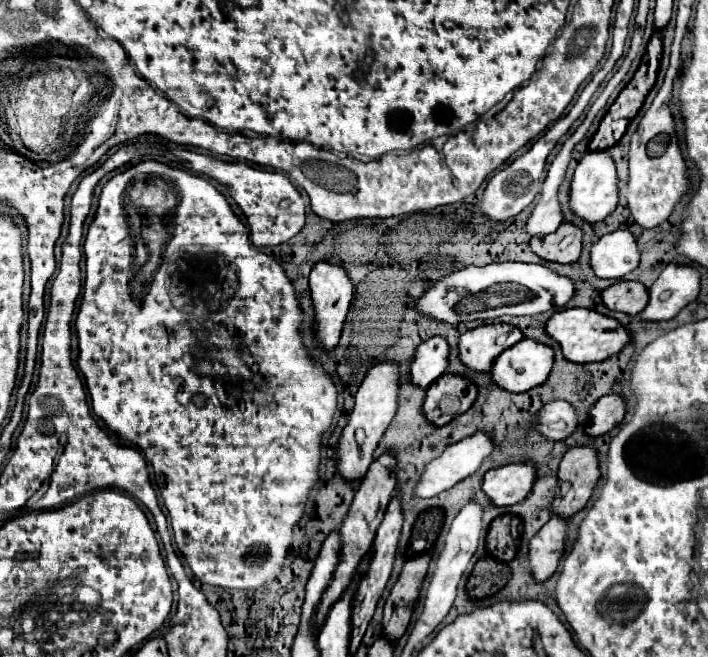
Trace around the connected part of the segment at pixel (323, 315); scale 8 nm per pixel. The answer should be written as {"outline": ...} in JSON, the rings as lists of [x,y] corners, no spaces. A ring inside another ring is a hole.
{"outline":[[[327,260],[315,262],[313,270],[311,270],[311,278],[309,278],[309,286],[311,286],[311,298],[315,304],[315,322],[317,322],[317,332],[319,332],[319,342],[325,350],[331,350],[333,346],[337,346],[347,312],[351,308],[351,300],[353,300],[353,282],[347,274],[347,270],[339,264],[331,264]]]}

